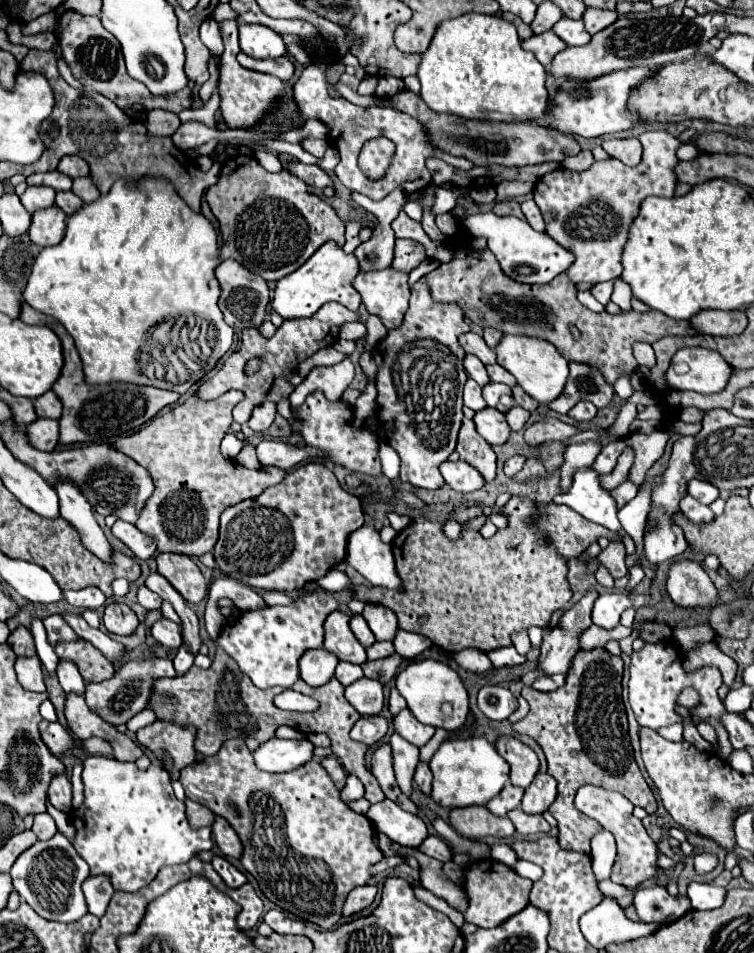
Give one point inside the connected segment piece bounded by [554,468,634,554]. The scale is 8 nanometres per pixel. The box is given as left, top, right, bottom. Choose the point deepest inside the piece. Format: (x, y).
(586, 496)

